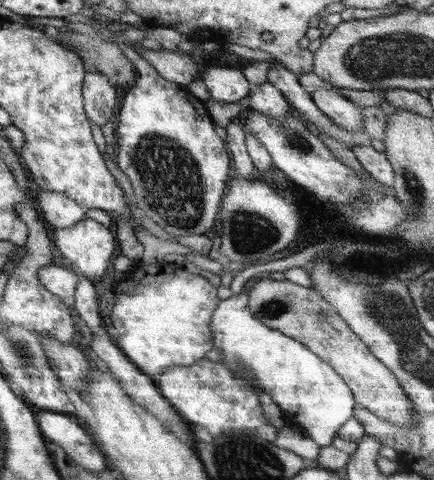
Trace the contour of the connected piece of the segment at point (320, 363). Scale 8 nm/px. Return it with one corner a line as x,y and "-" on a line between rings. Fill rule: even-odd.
242,293
240,294
233,294
228,299
223,300
219,304
219,308
215,310
215,314
212,317
212,335
214,335
214,342
212,342
212,348
218,348
222,354
223,359
220,360
220,362
224,363
224,366
227,366
228,369
232,371
232,374
235,375
236,378
244,379
244,381
248,381
254,389
256,389
256,392
260,393
260,391
256,388
258,386
262,391
266,392
266,394
270,395
272,397
272,401
278,405
280,408
280,411
282,412
285,420
287,422
290,422
294,427
301,432
306,432
306,434
310,435
310,438
316,442
316,444
322,446
330,446
333,444
336,436
338,436
338,430
339,428
345,423
348,422
349,418
352,418
352,416
355,414
355,405
357,404
355,402
354,395
352,394
351,387
347,385
343,377
334,369
334,367
328,363
325,359
322,359
315,353
315,351
312,351
309,347
304,346
304,343
301,343
297,339
293,339
291,336
284,334
283,331
274,330
272,327
268,326
268,324
265,324
258,316
253,315
250,310
250,294
-
247,374
252,374
253,377
256,379
256,382
258,382
258,385
252,384
246,377

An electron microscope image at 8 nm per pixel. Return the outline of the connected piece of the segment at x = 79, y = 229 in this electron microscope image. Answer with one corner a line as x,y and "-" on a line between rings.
89,217
80,220
78,224
70,226
70,228
50,228
50,236
54,238
56,248
60,250
60,254
71,260
72,265
79,274
83,274
84,277
90,278
90,276
105,276
106,270
110,268
112,264
112,258
116,254
116,238
114,234
110,232
110,228
98,224
96,220
90,220

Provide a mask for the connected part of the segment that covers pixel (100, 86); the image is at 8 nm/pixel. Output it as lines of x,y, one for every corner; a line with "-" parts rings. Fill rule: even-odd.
88,71
88,76
84,77
83,93
87,118
100,127
107,124
113,117
118,98
116,87
110,85
110,79
98,71

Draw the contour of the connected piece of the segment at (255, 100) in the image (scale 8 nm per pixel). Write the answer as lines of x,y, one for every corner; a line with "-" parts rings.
268,81
260,85
251,84
250,95
250,109
270,118
282,119
293,111
286,97

